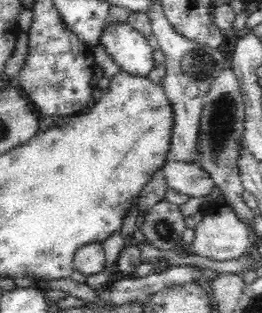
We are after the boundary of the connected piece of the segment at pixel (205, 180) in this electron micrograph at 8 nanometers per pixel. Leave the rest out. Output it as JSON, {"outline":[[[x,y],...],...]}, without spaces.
{"outline":[[[169,160],[162,171],[169,188],[189,197],[209,195],[216,186],[210,176],[196,164]]]}

